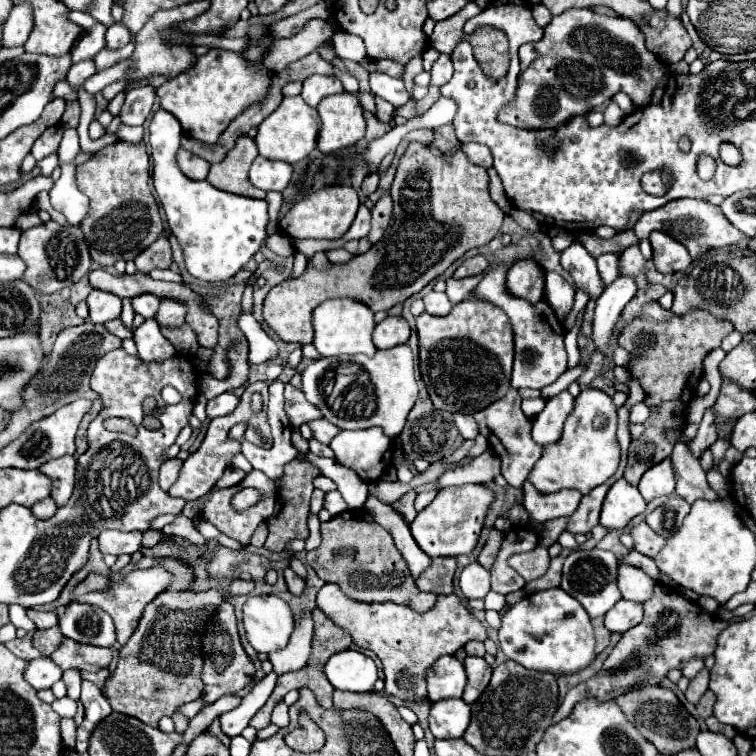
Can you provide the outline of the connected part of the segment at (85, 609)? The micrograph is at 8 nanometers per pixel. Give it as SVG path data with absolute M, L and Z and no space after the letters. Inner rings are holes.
M70 602L60 606L56 614L60 620L58 626L66 638L92 646L114 646L114 622L104 610L80 602Z

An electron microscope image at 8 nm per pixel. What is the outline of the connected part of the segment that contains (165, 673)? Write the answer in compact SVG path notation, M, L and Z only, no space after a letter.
M216 588L208 592L164 592L156 596L144 608L130 640L122 646L118 666L104 686L110 706L120 714L134 716L156 728L162 716L172 716L182 704L200 698L204 690L204 682L200 680L204 666L202 636L208 620L216 616L216 608L222 602L224 594Z

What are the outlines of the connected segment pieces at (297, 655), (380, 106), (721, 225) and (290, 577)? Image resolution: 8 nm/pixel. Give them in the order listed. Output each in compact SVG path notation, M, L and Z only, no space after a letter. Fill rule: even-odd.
M304 614L304 618L296 624L296 630L292 634L286 648L268 654L268 660L274 666L274 672L278 676L300 670L310 658L310 640L312 640L312 618L310 614Z
M376 98L376 118L378 118L378 120L390 122L390 120L392 120L392 112L394 112L394 106L392 106L392 104L388 104L386 100Z
M672 200L672 202L664 204L664 208L644 212L638 218L638 222L634 224L634 232L636 232L638 240L648 238L650 232L654 232L654 230L660 230L660 232L676 238L680 244L684 244L684 248L690 252L694 262L700 260L702 256L706 256L710 250L740 244L746 238L736 226L732 226L732 224L728 224L728 220L724 220L720 206L714 206L704 200Z
M290 568L284 570L284 578L286 578L286 584L288 584L288 590L294 594L294 596L300 596L304 590L306 590L306 582L304 578L300 578L296 572L292 572Z

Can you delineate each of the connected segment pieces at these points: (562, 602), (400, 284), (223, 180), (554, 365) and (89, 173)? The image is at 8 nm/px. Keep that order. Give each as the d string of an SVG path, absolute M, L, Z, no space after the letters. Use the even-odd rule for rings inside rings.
M562 588L526 594L502 614L498 628L502 652L516 664L552 674L576 674L596 660L596 638L590 616Z
M410 144L406 154L400 158L396 178L392 182L392 200L394 214L390 230L386 236L376 242L368 252L354 256L348 264L332 264L328 268L306 268L300 278L290 278L276 284L264 298L264 322L274 330L274 334L286 344L310 344L314 338L312 330L312 310L330 298L352 296L368 304L374 312L390 310L394 304L404 302L412 294L420 292L428 282L438 278L454 260L464 256L472 248L488 244L500 232L504 214L492 202L488 194L488 174L482 166L476 166L468 156L454 156L448 160L442 158L440 150L426 148L422 144Z
M248 134L240 136L234 148L224 156L224 160L212 164L208 182L224 192L250 196L250 198L264 198L266 192L258 190L248 180L248 170L256 156L258 156L256 142Z
M494 264L482 276L480 284L472 290L468 298L480 298L484 302L496 304L502 308L512 324L514 332L514 370L512 370L512 388L544 388L552 384L562 372L566 372L566 350L564 350L564 326L560 324L552 306L542 298L536 304L512 296L506 288L508 268L502 264Z
M122 140L102 148L78 166L78 188L90 198L90 212L80 228L90 248L90 258L100 266L110 266L116 260L134 260L148 244L162 236L164 224L148 178L150 162L144 144L128 144Z

